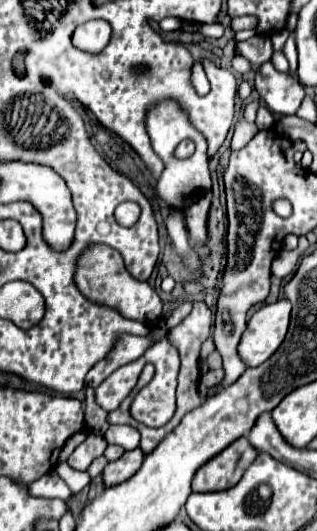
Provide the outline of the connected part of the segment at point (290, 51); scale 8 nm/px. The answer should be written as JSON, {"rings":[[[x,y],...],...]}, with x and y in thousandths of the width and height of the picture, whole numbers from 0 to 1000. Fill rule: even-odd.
{"rings":[[[915,62],[909,77],[902,77],[896,89],[890,89],[890,100],[896,100],[896,107],[915,115],[915,134],[934,134],[934,81],[927,81],[921,62]]]}

